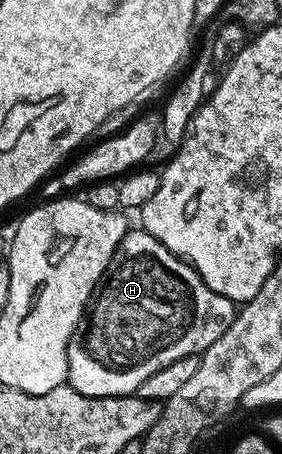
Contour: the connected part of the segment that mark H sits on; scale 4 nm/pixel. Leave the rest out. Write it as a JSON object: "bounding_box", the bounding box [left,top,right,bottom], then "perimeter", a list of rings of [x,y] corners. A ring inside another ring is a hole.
{"bounding_box":[67,230,237,396],"perimeter":[[[130,230],[120,243],[120,248],[114,254],[114,258],[110,262],[110,266],[98,291],[90,301],[90,307],[86,313],[86,319],[83,321],[82,327],[68,344],[67,383],[74,390],[78,390],[78,394],[82,394],[83,396],[133,395],[138,390],[138,386],[142,386],[142,382],[146,382],[146,378],[150,378],[150,374],[162,370],[162,366],[170,366],[170,362],[178,362],[178,358],[200,356],[203,354],[214,342],[218,342],[218,338],[222,338],[222,334],[226,334],[230,322],[234,322],[234,318],[237,315],[237,301],[226,298],[222,294],[214,294],[214,290],[210,290],[210,286],[206,286],[202,282],[200,275],[186,261],[180,260],[173,252],[166,250],[166,246],[162,246],[162,242],[155,240],[149,232]]]}

